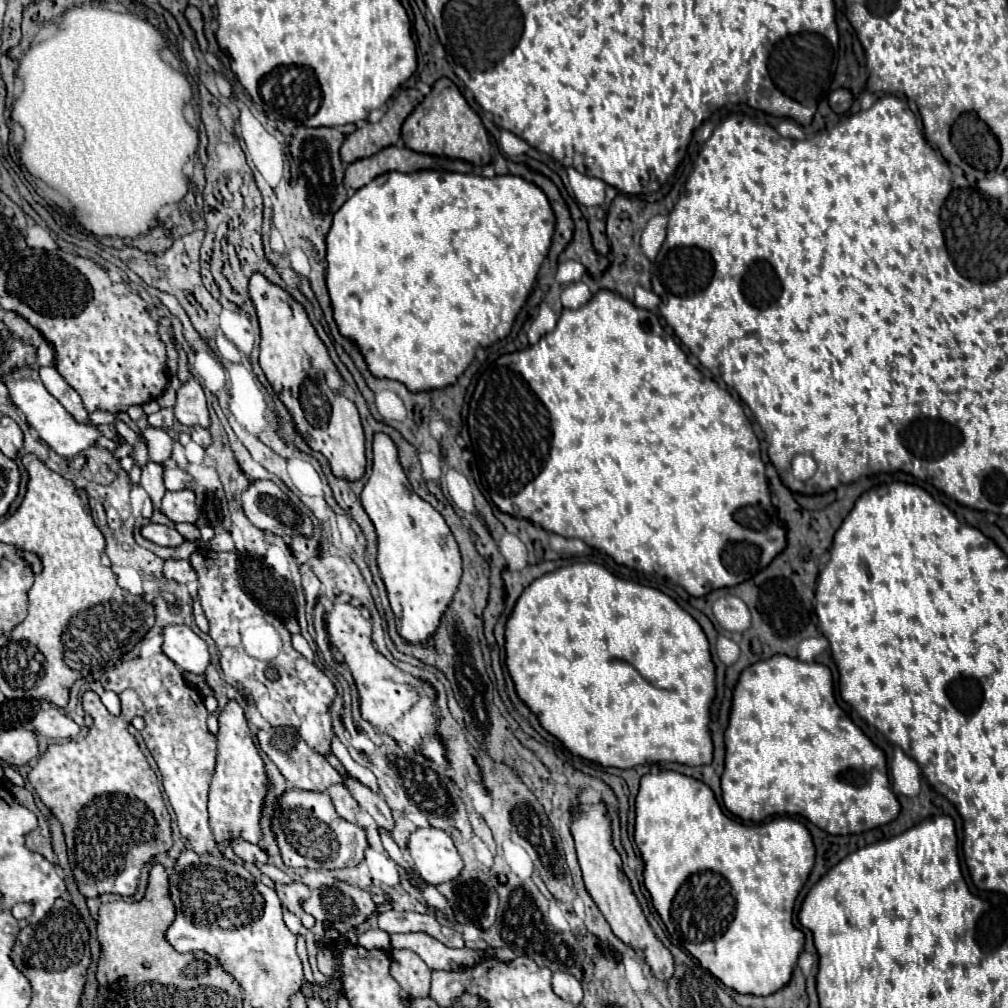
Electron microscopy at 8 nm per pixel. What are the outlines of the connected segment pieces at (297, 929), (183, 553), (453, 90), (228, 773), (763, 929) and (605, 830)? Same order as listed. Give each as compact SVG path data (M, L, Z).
M282 906L282 916L284 916L286 926L293 934L304 934L306 932L306 928L302 926L300 919L296 918L286 906Z
M140 526L134 528L134 540L136 540L140 546L152 550L152 552L154 552L156 556L160 556L162 560L168 560L168 558L172 558L172 560L182 560L182 558L188 558L196 548L204 548L204 542L202 542L202 540L198 540L198 542L184 542L182 546L176 546L176 548L162 548L162 546L146 540L146 538L140 534Z
M440 78L424 102L418 104L418 108L406 118L402 126L402 140L406 148L420 154L466 160L474 166L490 164L490 142L480 116L466 104L460 90L446 78Z
M228 702L226 708L218 716L220 732L218 732L218 758L216 770L210 782L208 792L208 814L210 814L210 830L216 842L226 842L234 836L242 836L252 844L260 842L260 808L266 792L268 778L264 774L264 764L258 754L258 748L252 742L248 732L244 712L236 702Z
M668 770L668 772L660 772L660 774L646 774L640 780L640 790L638 790L638 796L636 796L634 840L636 840L638 850L642 854L642 860L644 860L644 872L642 872L644 886L650 892L652 904L654 904L656 912L660 914L662 922L666 924L668 934L670 934L670 938L672 938L672 942L676 946L682 946L688 954L692 954L700 962L700 966L704 970L710 970L718 980L722 980L724 986L728 986L728 988L732 988L732 990L736 990L740 994L770 996L770 994L778 992L782 986L788 984L788 980L792 976L792 968L794 968L794 964L798 960L798 954L804 948L804 934L794 928L794 924L792 924L792 910L794 910L794 902L796 902L798 892L804 886L804 882L806 882L806 878L808 878L808 874L810 874L810 870L814 866L814 854L816 854L812 838L810 838L810 832L798 820L774 818L770 822L752 824L752 826L740 824L740 822L728 818L720 810L712 790L704 782Z
M602 802L594 804L594 806L586 806L586 804L578 806L578 812L572 822L572 836L576 842L578 862L580 862L580 868L584 874L586 890L592 896L594 904L604 914L604 918L608 920L612 932L624 944L632 946L634 950L640 948L644 952L644 960L650 966L654 978L670 980L674 976L674 958L672 958L670 950L654 936L650 924L646 922L646 918L642 914L642 908L638 906L636 896L630 890L630 882L628 882L626 874L622 872L622 860L610 842L610 820L606 818L606 808Z

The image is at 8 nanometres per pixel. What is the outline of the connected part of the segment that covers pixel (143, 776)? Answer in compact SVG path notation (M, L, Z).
M86 690L80 702L82 702L84 712L90 714L94 720L88 734L82 740L48 746L46 752L40 754L36 766L28 772L28 782L34 786L44 806L62 824L66 846L68 846L70 868L74 872L74 878L82 896L92 898L102 892L118 892L120 896L132 896L136 892L138 876L144 864L152 856L166 854L172 848L170 816L160 794L158 778L154 770L148 766L134 736L128 732L130 720L134 716L142 716L144 706L134 690L124 690L120 694L122 710L118 716L110 714L100 702L98 694L92 690Z

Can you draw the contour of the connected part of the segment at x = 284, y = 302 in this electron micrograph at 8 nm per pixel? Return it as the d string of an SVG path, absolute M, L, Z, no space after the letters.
M262 274L250 278L250 298L260 324L260 368L274 388L276 396L288 408L294 430L314 450L326 456L328 466L336 478L356 482L366 472L364 456L364 430L358 410L352 400L342 394L342 388L332 388L326 372L336 374L324 342L312 328L304 308L288 296L282 288L270 284Z

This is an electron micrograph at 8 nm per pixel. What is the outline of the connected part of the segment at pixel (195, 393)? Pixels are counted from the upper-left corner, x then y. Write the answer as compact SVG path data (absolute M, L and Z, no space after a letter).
M190 378L178 388L176 404L172 406L172 410L176 420L182 422L184 426L196 426L196 424L200 424L202 428L210 426L206 396L196 378Z

